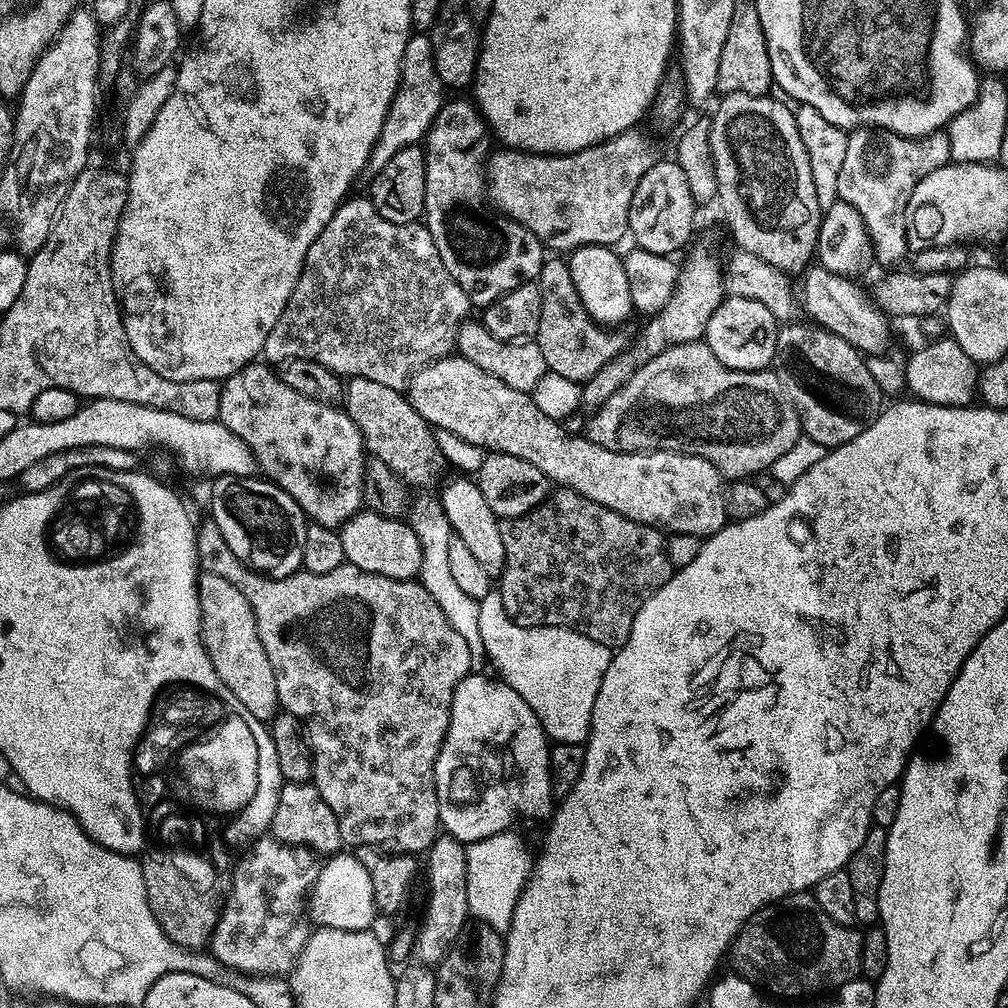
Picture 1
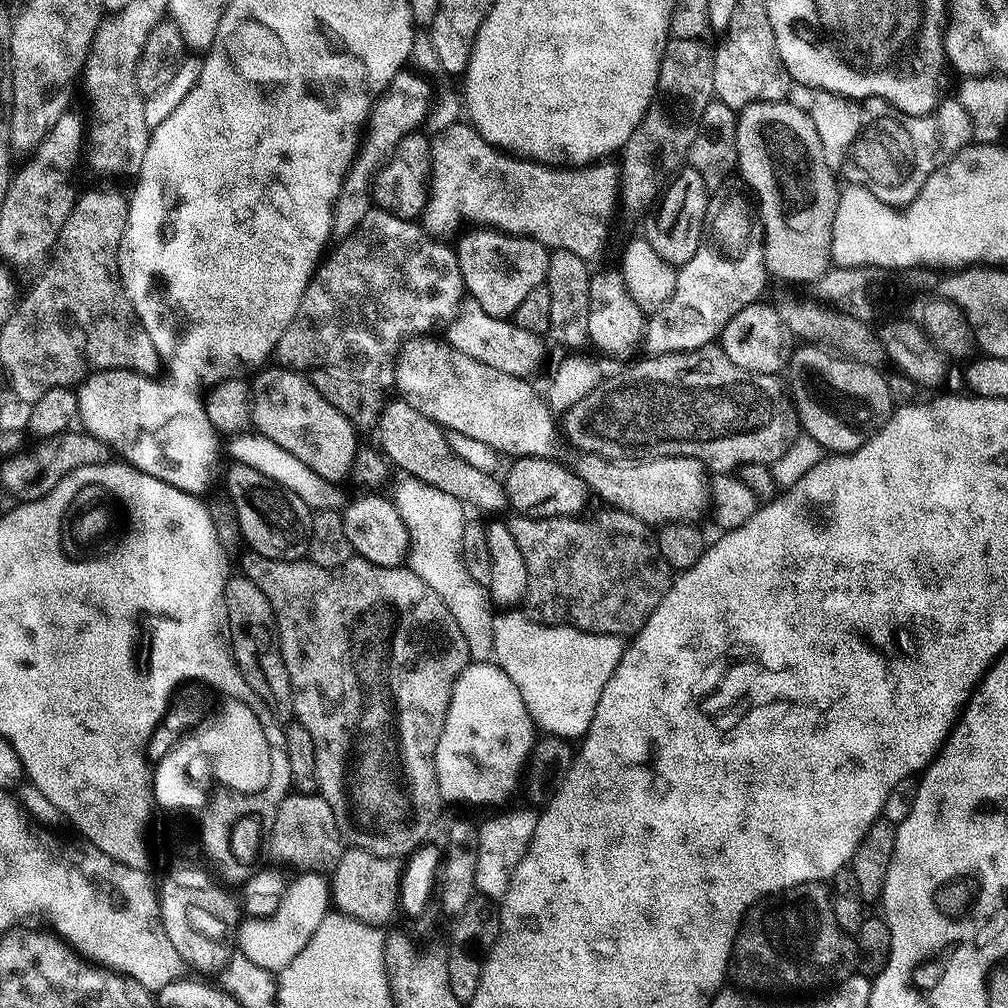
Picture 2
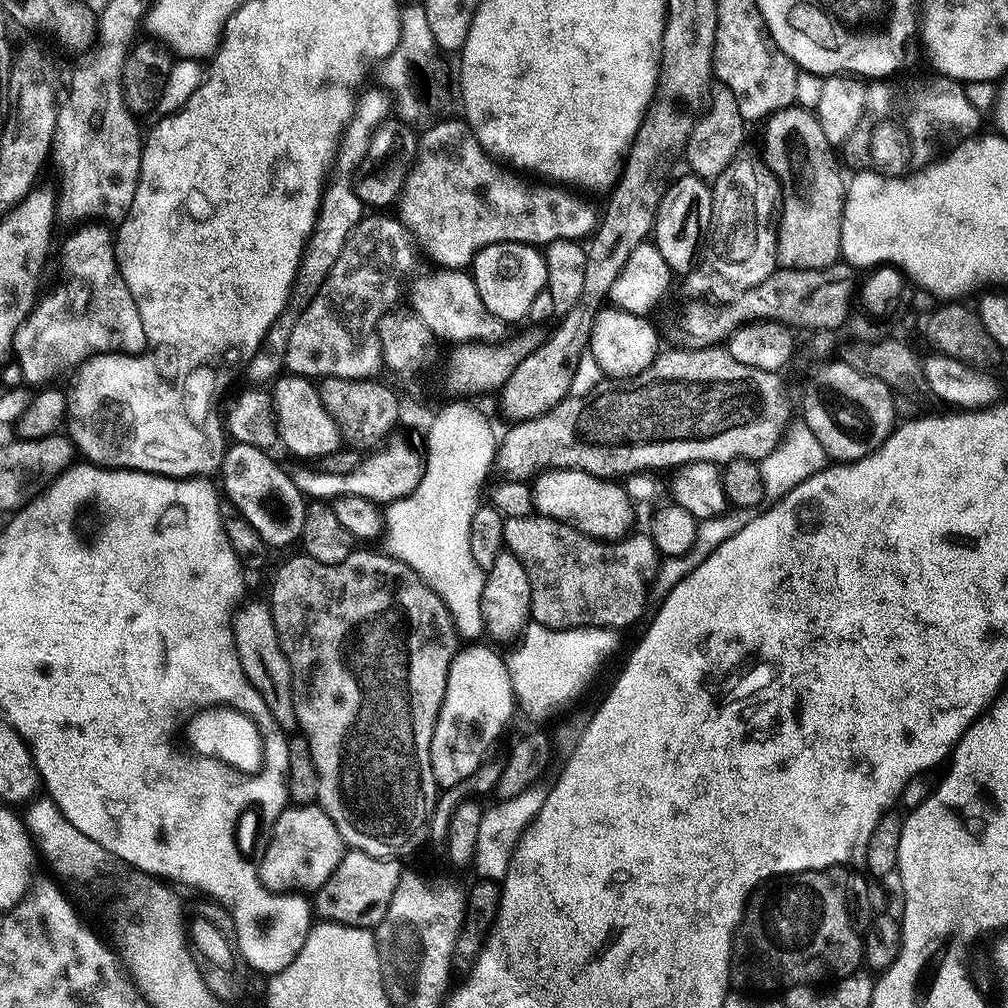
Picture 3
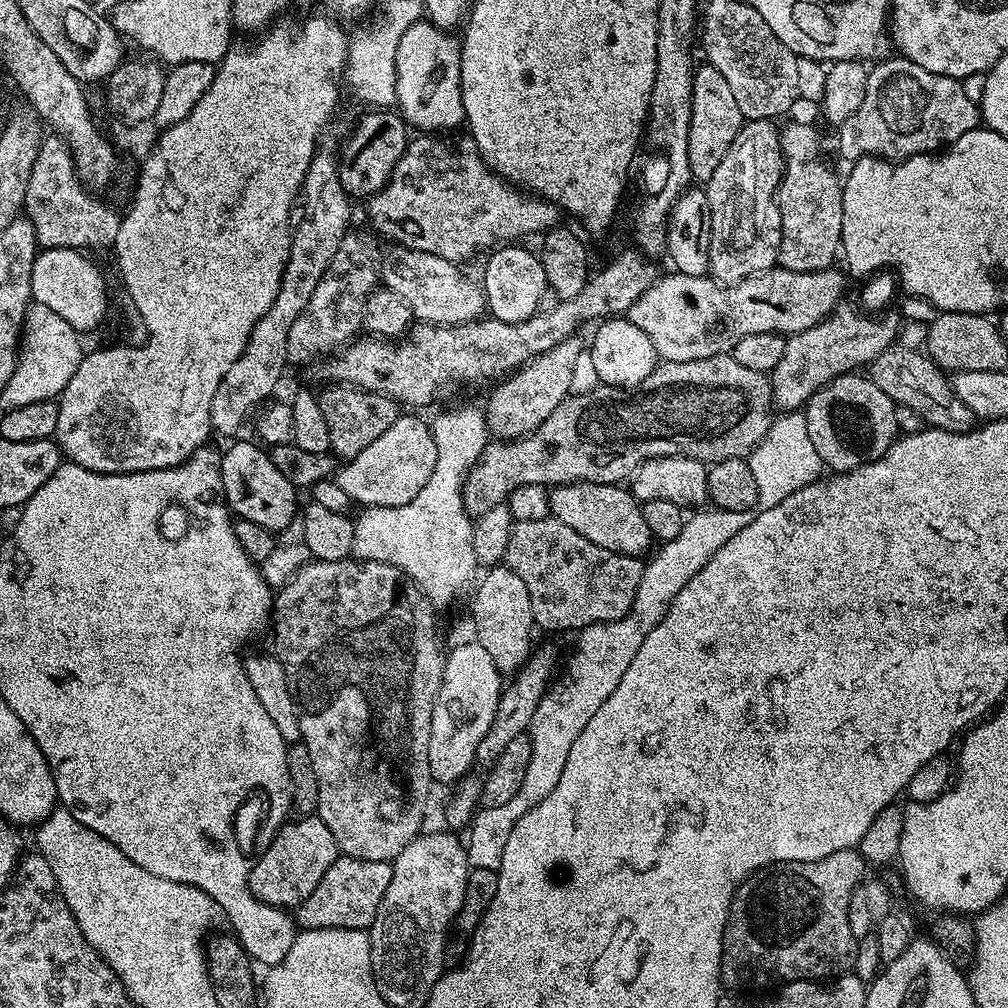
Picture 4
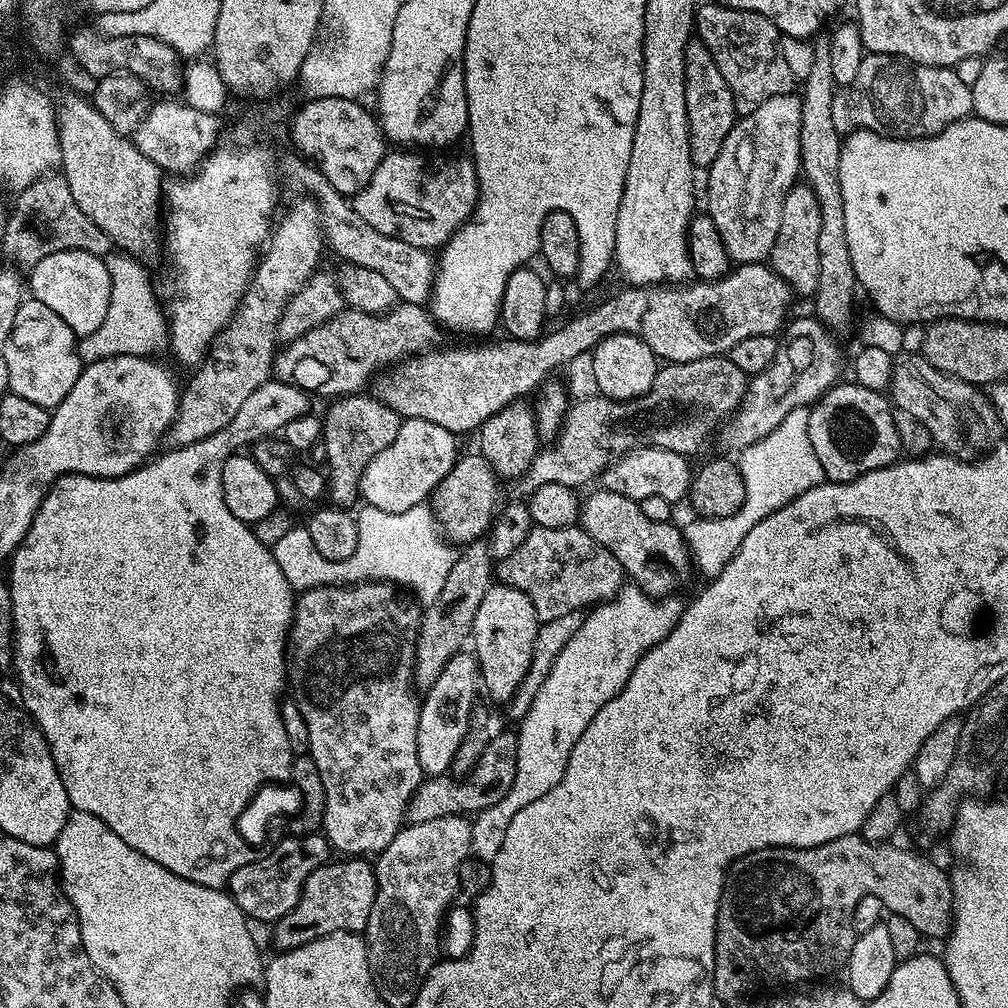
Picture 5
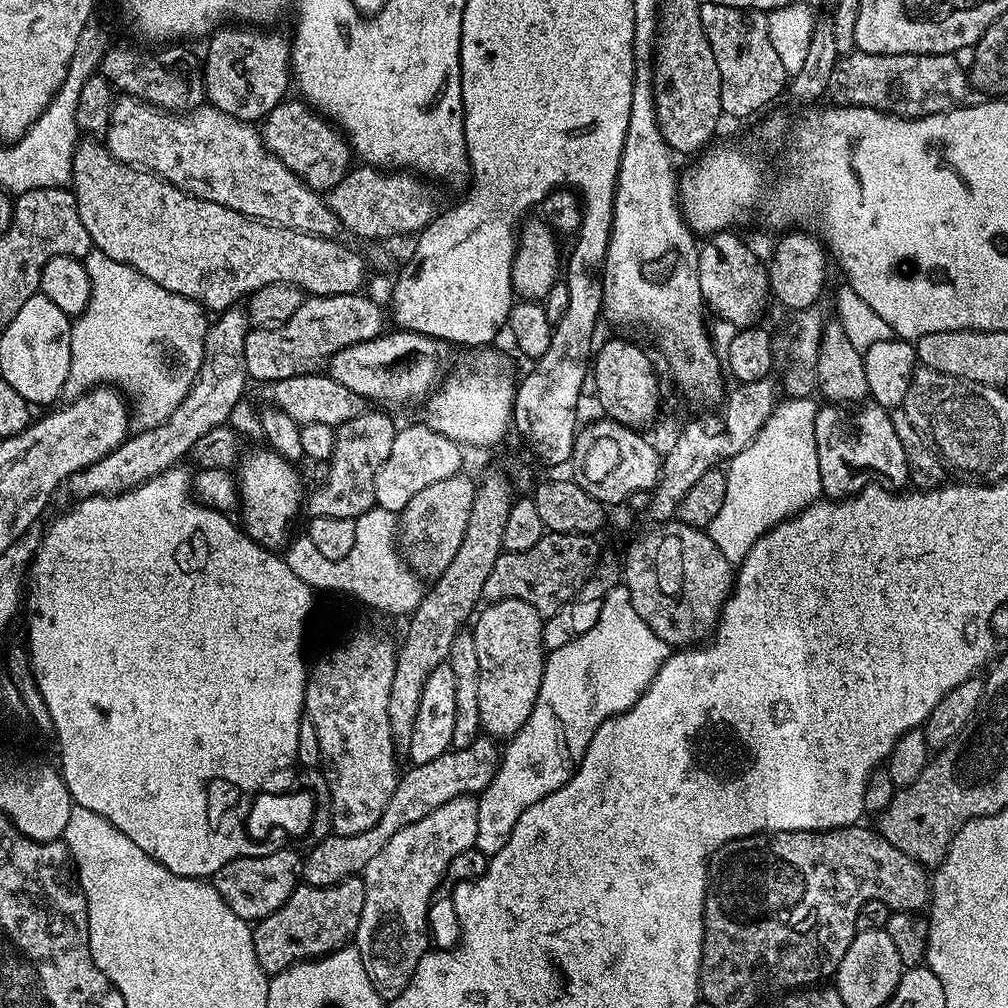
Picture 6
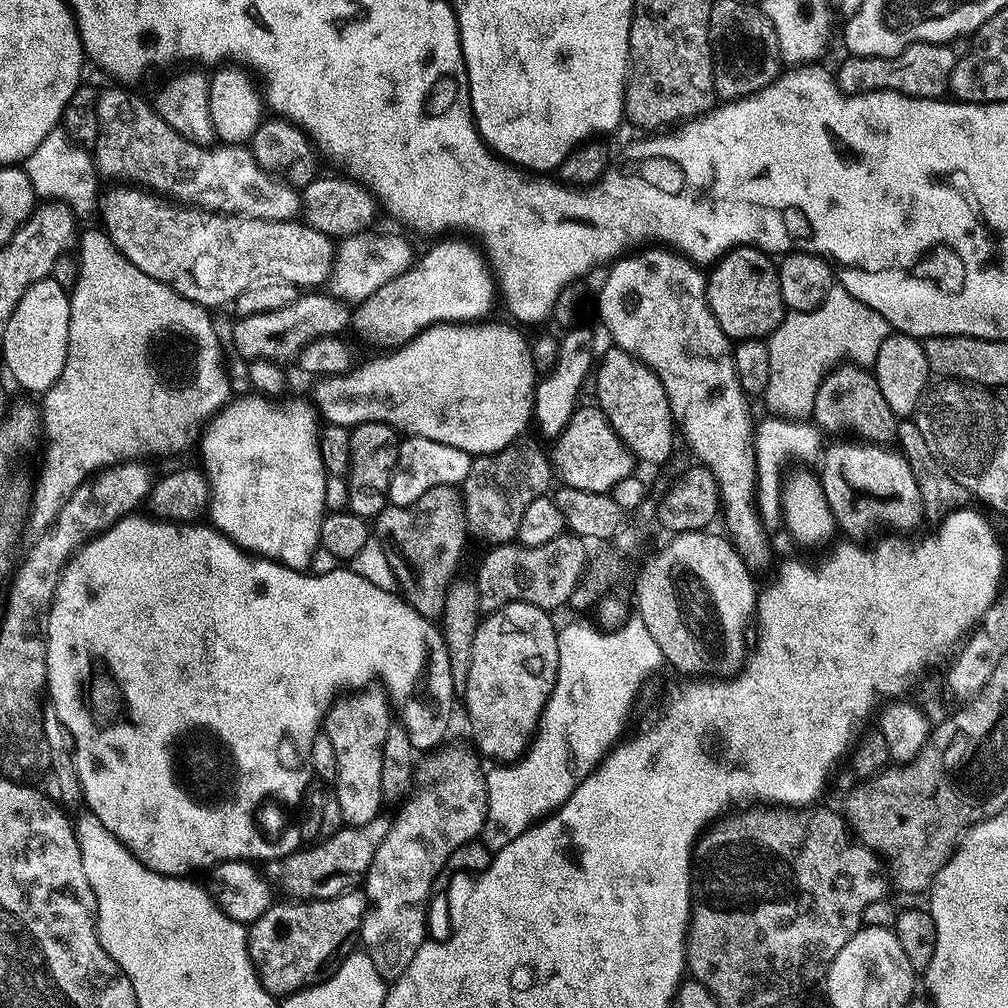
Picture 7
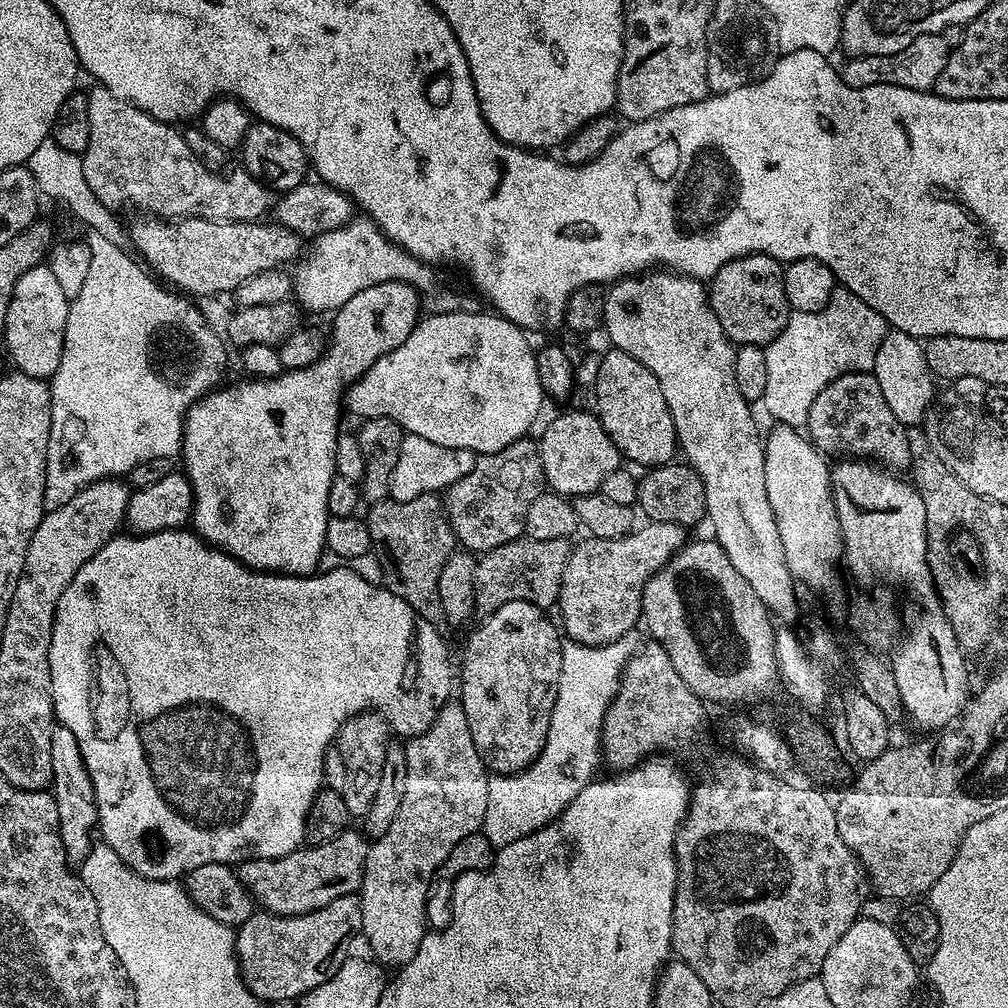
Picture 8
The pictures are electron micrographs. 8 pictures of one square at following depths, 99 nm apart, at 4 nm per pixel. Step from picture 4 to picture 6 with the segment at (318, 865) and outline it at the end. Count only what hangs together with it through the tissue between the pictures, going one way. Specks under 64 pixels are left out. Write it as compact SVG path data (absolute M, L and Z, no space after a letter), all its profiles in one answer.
M292 848L270 850L265 856L243 856L234 858L222 866L214 877L218 894L238 914L238 918L255 922L274 914L290 898L296 885L302 880L302 856Z

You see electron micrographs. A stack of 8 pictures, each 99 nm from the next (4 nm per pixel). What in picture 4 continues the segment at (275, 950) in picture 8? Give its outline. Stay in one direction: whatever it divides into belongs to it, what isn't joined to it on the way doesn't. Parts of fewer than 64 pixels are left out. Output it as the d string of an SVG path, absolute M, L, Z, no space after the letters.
M337 855L336 861L322 874L322 882L314 886L314 894L306 898L300 907L295 909L294 919L301 929L326 930L327 928L362 928L371 929L374 918L378 914L378 906L382 902L382 894L386 894L386 886L390 886L392 865L387 860L355 860L352 856Z

